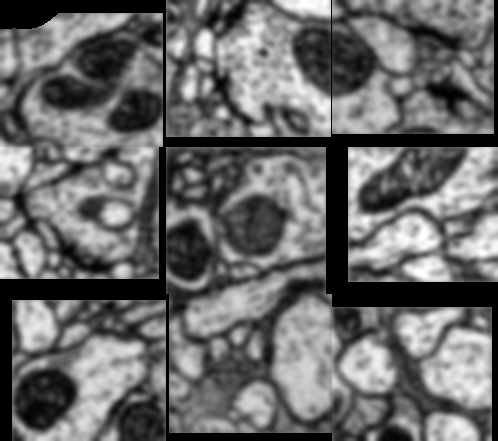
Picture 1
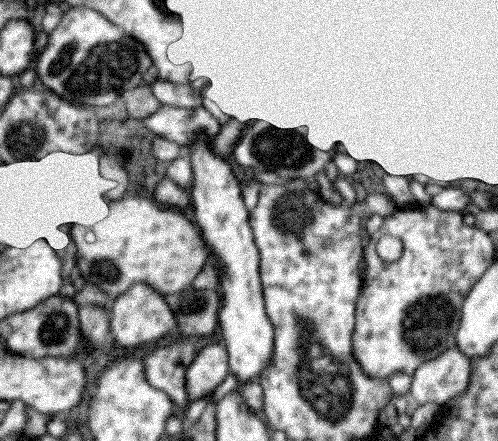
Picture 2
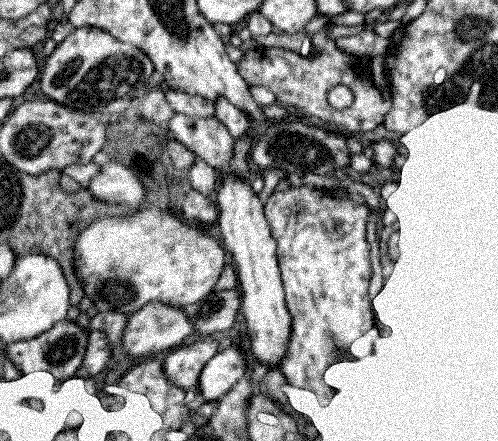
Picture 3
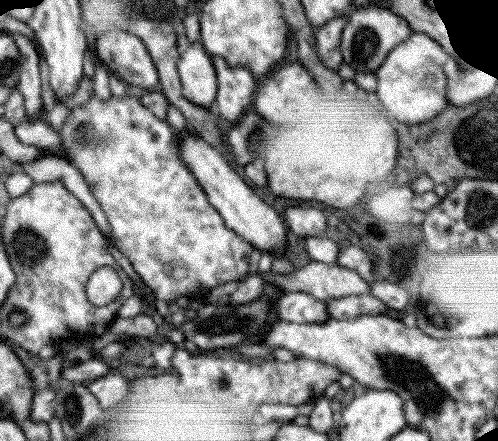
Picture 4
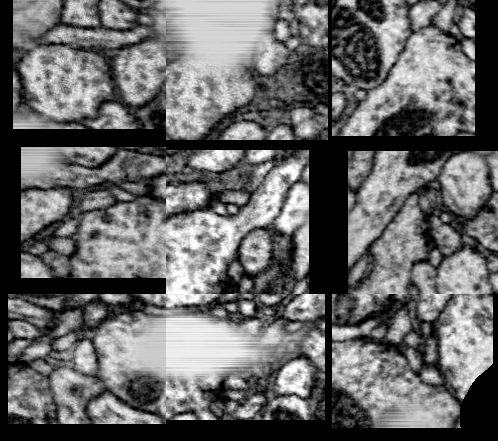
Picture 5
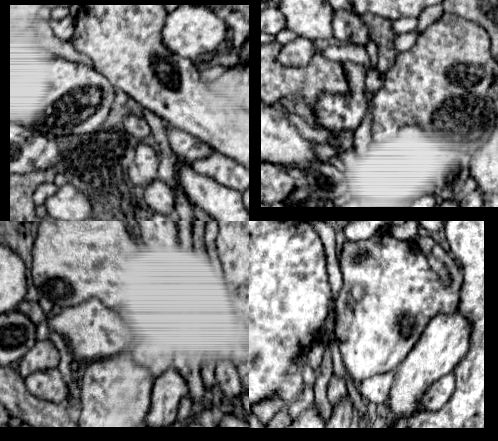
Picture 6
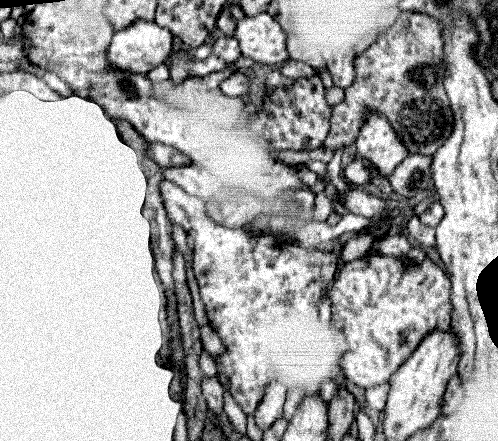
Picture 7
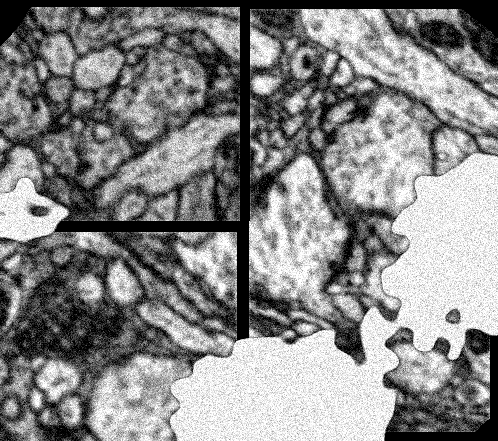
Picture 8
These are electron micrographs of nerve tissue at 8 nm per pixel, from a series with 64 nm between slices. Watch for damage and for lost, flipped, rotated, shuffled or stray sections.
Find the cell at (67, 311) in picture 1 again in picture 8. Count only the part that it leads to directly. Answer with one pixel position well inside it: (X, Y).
(82, 103)

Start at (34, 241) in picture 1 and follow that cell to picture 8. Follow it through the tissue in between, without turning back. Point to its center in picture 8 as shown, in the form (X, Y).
(97, 70)

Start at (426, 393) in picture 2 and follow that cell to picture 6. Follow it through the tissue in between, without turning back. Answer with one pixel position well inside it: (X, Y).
(441, 392)

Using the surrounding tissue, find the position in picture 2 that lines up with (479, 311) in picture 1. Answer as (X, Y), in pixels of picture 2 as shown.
(178, 435)

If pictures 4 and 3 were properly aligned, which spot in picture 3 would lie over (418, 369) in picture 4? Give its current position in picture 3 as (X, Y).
(164, 28)

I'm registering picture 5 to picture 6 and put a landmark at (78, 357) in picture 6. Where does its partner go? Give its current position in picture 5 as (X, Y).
(110, 45)

